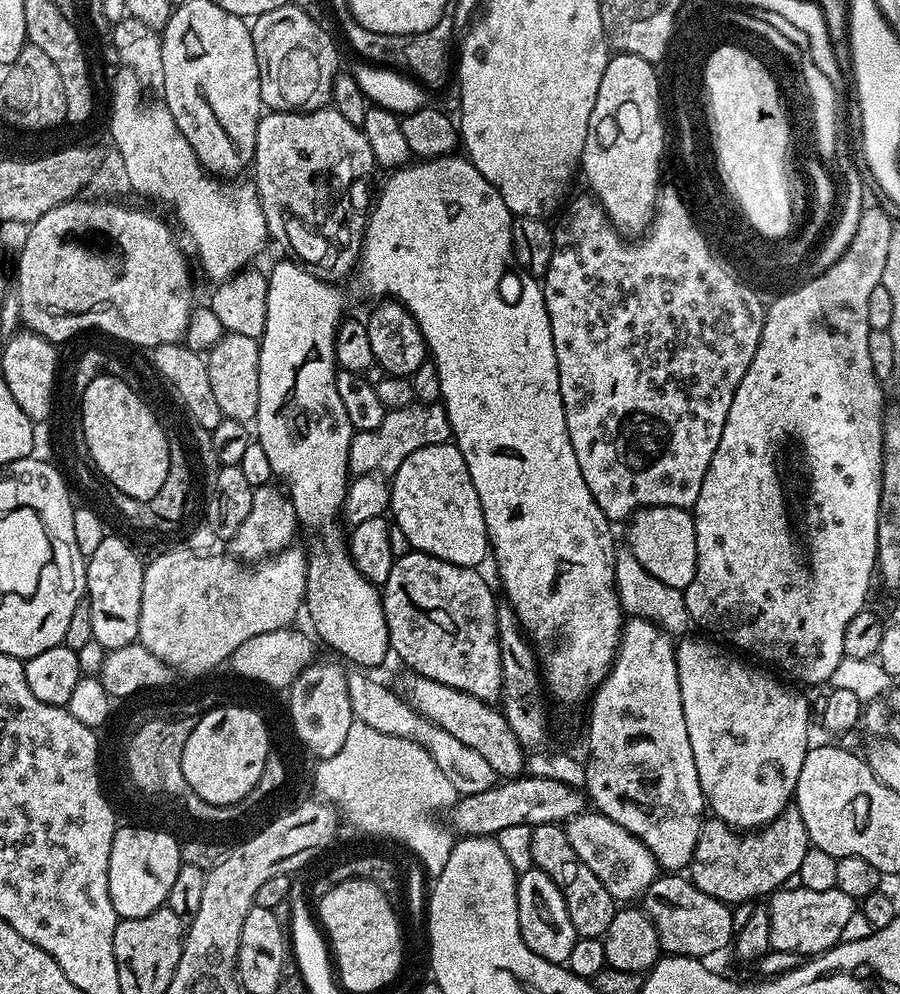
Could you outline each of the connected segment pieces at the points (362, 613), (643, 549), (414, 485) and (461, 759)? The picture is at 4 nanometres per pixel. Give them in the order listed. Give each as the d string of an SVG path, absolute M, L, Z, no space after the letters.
M291 259L288 260L274 265L267 273L267 318L264 334L259 338L258 410L254 421L254 436L262 450L266 450L266 459L272 467L273 477L279 480L280 476L279 483L292 499L297 521L303 527L305 524L306 527L312 528L313 534L316 535L312 545L307 545L306 548L308 565L304 604L306 616L308 612L309 618L312 619L311 631L318 637L320 644L329 644L338 655L345 656L354 664L352 666L372 670L370 668L375 664L382 663L390 656L382 592L373 581L366 579L357 570L345 533L343 536L339 526L332 524L336 515L341 515L344 502L348 498L348 451L354 433L350 418L346 418L346 406L336 389L336 336L344 316L344 300L334 285L319 280L312 273L315 271Z
M674 506L640 508L632 513L628 526L626 548L645 570L668 587L681 590L688 588L698 562L696 522L693 513L689 509Z
M455 443L424 446L414 451L391 477L390 491L390 516L394 524L396 519L395 527L407 538L409 549L463 568L476 568L489 559L482 502L478 490L474 490L466 458L462 458L462 450Z
M363 671L352 672L347 675L347 694L350 696L352 715L357 721L374 728L379 733L408 739L423 747L437 762L440 772L452 784L457 795L473 796L496 786L497 774L482 754L470 746L463 745L454 735L442 730L432 720L426 719L398 692L396 694L380 681L368 677L371 675Z

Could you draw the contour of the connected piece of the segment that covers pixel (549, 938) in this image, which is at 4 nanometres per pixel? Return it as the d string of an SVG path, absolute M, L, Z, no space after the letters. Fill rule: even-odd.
M535 866L519 873L516 889L518 890L518 926L522 942L526 942L530 951L546 958L551 964L567 965L570 950L574 950L574 942L578 937L574 930L574 922L570 922L570 914L562 890L552 881L550 874Z

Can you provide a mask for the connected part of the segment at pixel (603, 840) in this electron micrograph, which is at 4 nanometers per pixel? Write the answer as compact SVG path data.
M585 810L567 821L563 829L570 846L574 846L574 854L578 854L578 858L590 866L590 871L598 877L602 886L606 886L613 900L635 901L632 900L635 896L636 899L643 897L656 881L658 865L652 859L652 853L624 827L610 821L605 815L595 810Z

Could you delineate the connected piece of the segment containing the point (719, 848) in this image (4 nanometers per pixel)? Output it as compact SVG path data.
M794 806L784 809L762 829L745 834L736 833L715 816L708 819L700 825L688 876L696 888L727 904L747 903L756 896L779 891L786 878L799 875L806 850L811 848L805 822Z

